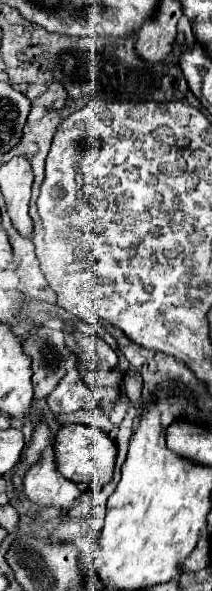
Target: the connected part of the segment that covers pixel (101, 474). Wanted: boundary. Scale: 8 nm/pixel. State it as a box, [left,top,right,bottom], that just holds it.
[54,424,116,486]

